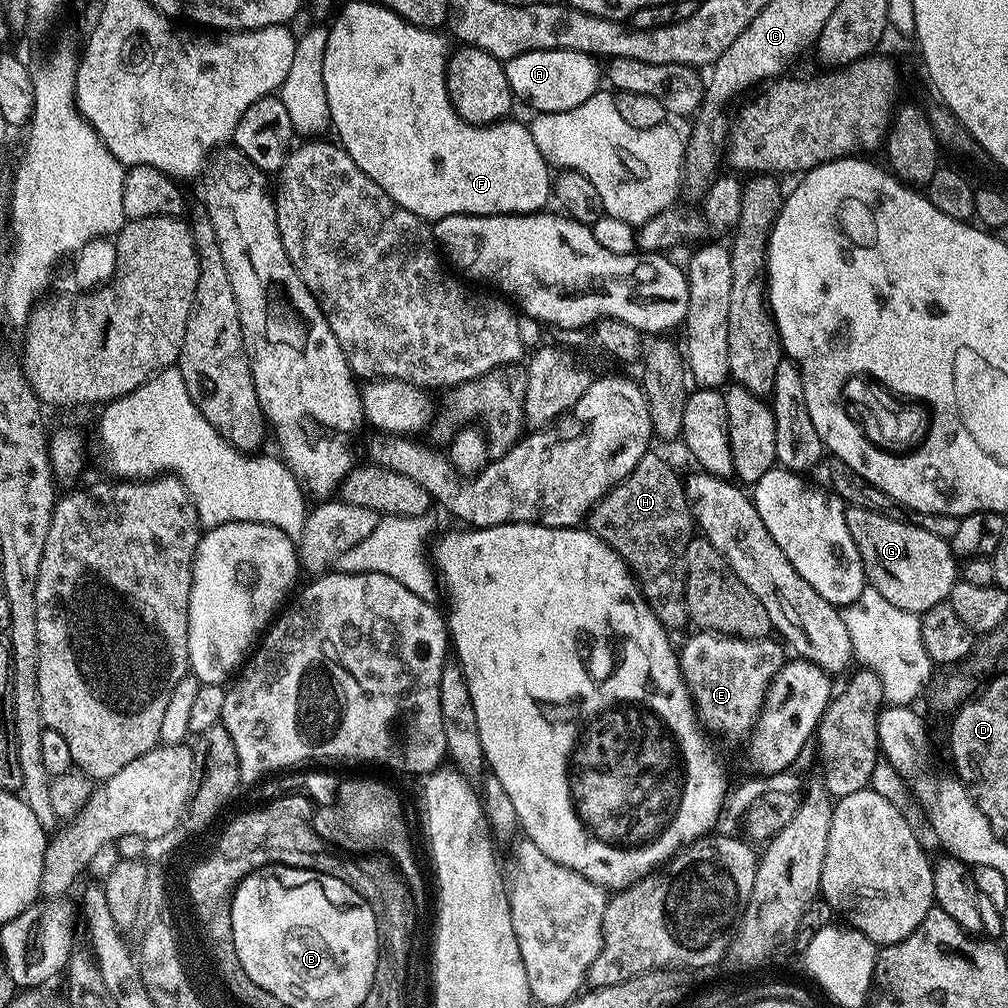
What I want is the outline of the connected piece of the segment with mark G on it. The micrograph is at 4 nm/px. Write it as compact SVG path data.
M845 507L844 517L850 538L858 546L867 583L907 612L922 614L930 606L945 603L951 597L952 587L958 583L958 564L952 557L953 545L947 540L918 530L918 526L905 526L892 516L883 516L870 510Z

